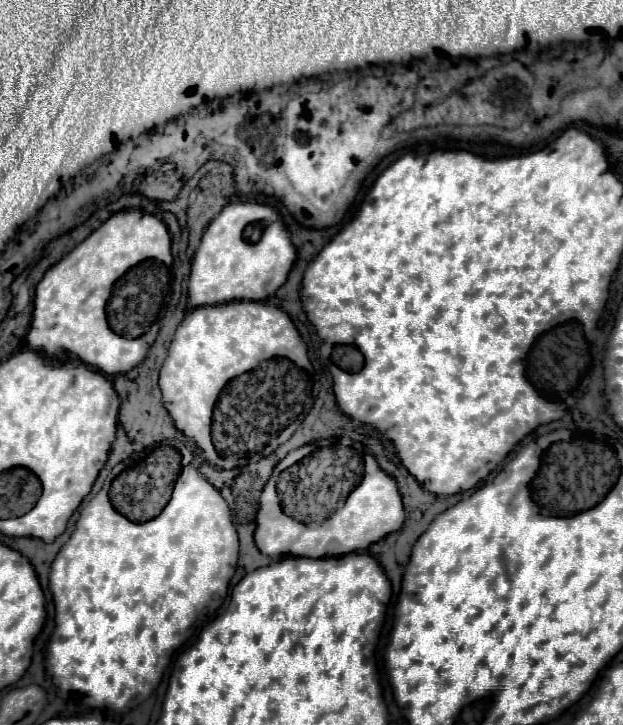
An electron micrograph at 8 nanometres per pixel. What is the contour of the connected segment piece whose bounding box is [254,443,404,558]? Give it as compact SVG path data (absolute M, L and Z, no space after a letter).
M314 443L304 445L290 452L275 467L270 480L266 482L260 502L258 502L258 512L256 512L256 530L254 530L254 542L256 548L270 558L280 558L280 556L304 556L304 558L336 558L352 552L364 552L370 544L378 542L390 532L398 532L404 522L404 508L402 508L402 498L398 494L398 486L392 476L384 474L370 453L364 456L364 474L360 484L350 492L346 498L344 506L336 510L328 520L322 524L300 524L288 518L282 508L280 500L276 494L276 480L279 479L282 470L292 466L296 460L314 451Z

